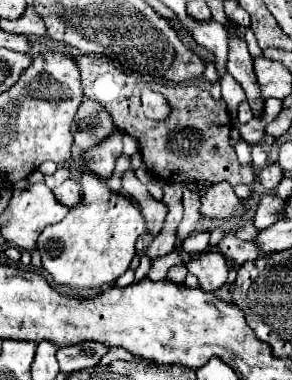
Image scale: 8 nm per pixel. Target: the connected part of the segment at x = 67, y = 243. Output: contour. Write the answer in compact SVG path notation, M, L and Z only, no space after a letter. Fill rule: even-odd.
M83 173L81 177L81 201L69 211L69 215L63 217L63 221L49 225L37 241L37 251L41 253L41 261L49 277L57 285L71 287L77 295L87 295L101 291L107 285L113 285L119 275L125 273L125 269L131 265L131 259L135 255L135 241L145 231L145 219L139 211L139 207L127 199L121 193L113 193L103 179L95 177L93 173Z

